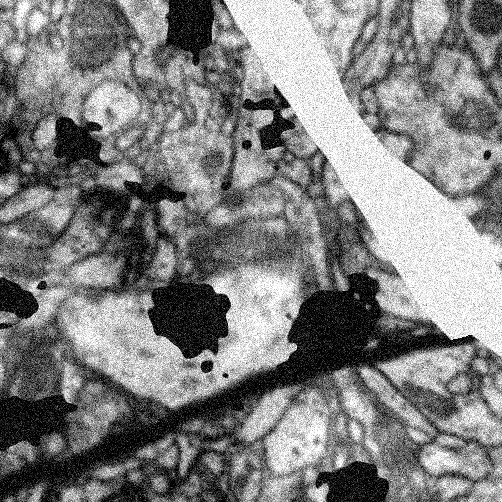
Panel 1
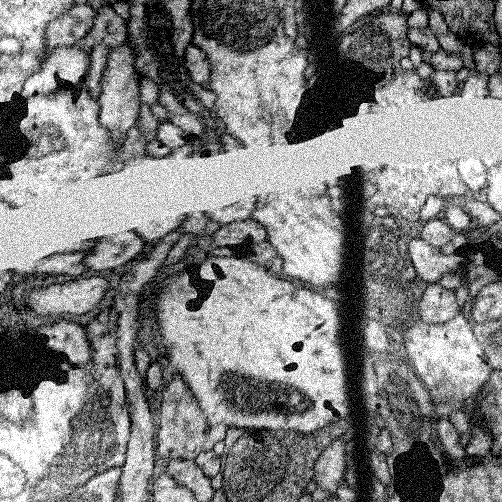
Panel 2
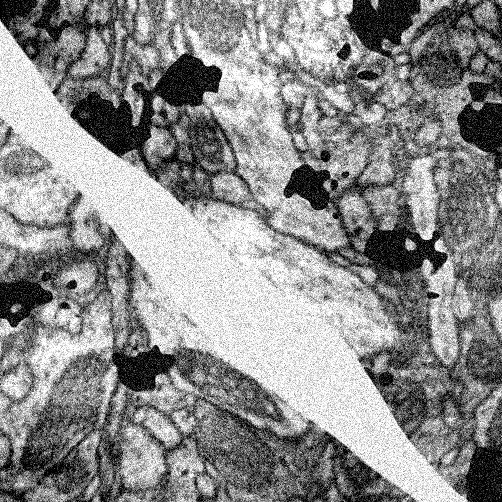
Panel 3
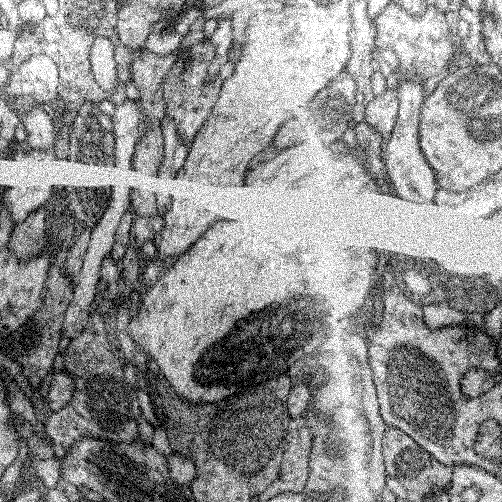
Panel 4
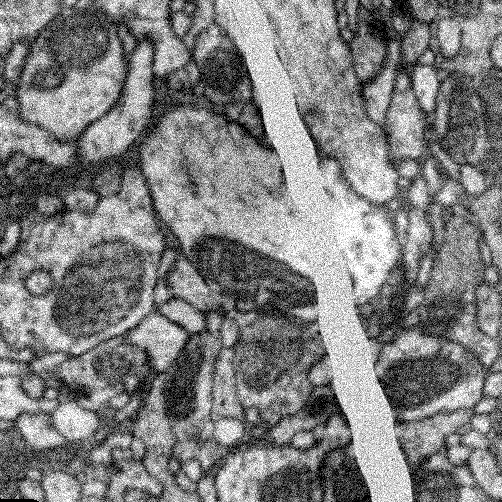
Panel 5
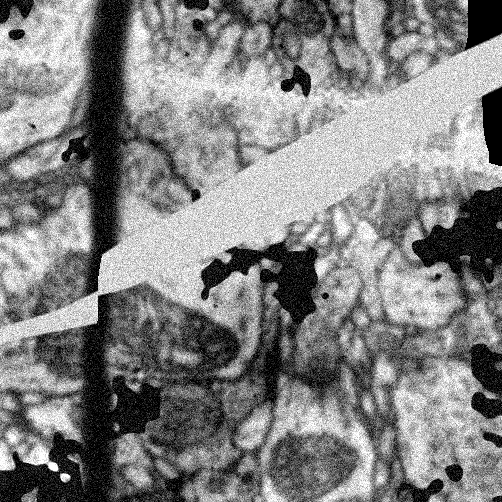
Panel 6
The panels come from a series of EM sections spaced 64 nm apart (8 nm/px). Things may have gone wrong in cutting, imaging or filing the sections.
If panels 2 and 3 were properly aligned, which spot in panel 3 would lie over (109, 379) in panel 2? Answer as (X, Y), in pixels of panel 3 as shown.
(100, 354)

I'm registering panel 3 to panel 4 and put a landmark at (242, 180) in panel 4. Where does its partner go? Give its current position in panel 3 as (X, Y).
(276, 222)

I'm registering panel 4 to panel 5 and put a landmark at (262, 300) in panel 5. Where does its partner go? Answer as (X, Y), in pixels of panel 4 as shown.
(261, 369)

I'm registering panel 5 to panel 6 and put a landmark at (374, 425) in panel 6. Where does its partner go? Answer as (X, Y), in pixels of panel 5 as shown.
(494, 349)

